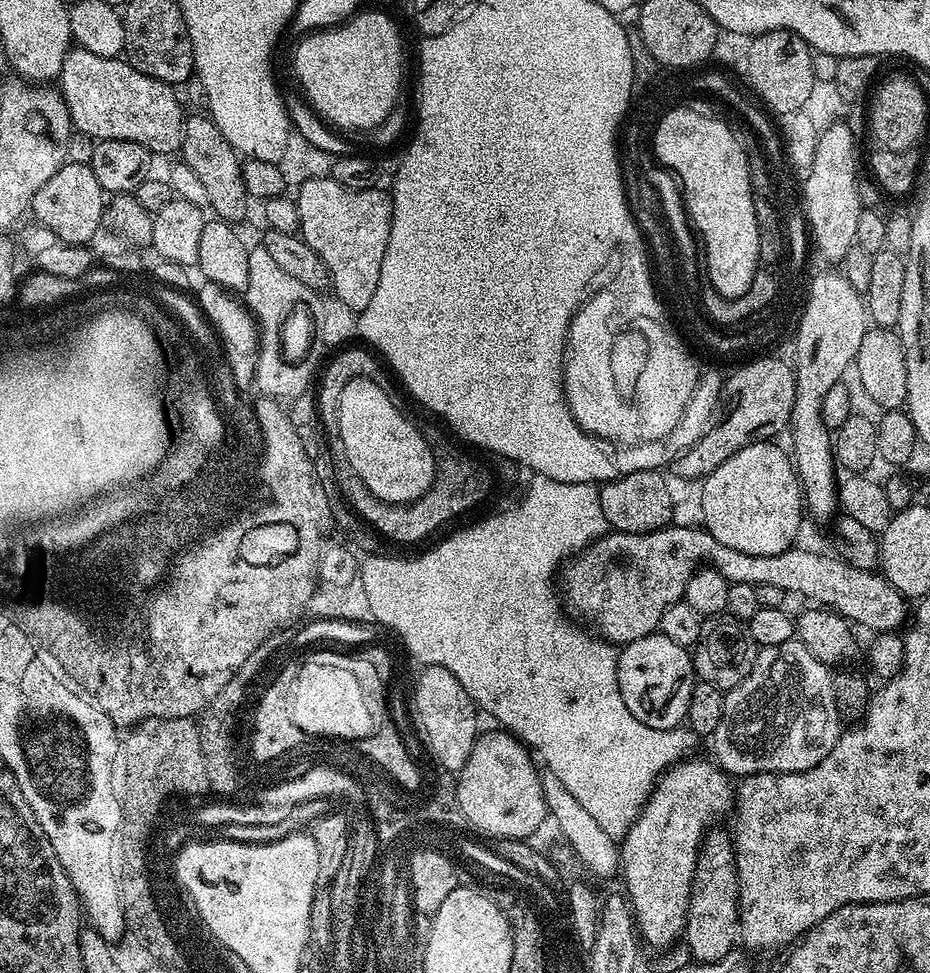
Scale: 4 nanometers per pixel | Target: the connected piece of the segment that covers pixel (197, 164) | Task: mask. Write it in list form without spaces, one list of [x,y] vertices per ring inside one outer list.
[[[188,114],[184,118],[184,142],[182,157],[188,163],[190,171],[196,175],[204,196],[208,199],[207,207],[213,208],[219,219],[236,222],[244,212],[244,200],[249,199],[247,190],[242,182],[242,160],[238,153],[222,138],[222,130],[207,114]]]

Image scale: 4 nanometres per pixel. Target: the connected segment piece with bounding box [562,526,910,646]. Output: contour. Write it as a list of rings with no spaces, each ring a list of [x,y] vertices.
[[[703,526],[676,527],[659,528],[653,532],[612,530],[601,536],[595,544],[589,544],[581,552],[576,553],[567,561],[562,572],[562,580],[564,576],[562,596],[567,607],[569,609],[572,607],[581,616],[579,619],[589,629],[599,633],[608,643],[623,646],[638,638],[646,638],[651,632],[657,631],[665,610],[684,599],[686,582],[690,582],[690,578],[698,568],[707,566],[718,570],[729,584],[746,582],[760,586],[778,586],[778,589],[785,594],[797,592],[798,595],[805,596],[813,605],[823,605],[823,607],[831,608],[833,612],[840,613],[853,625],[861,624],[864,628],[872,628],[873,633],[903,629],[909,619],[910,608],[904,605],[907,604],[906,597],[898,590],[894,590],[894,586],[890,586],[890,582],[884,579],[879,571],[858,570],[835,554],[823,556],[820,552],[811,552],[808,548],[800,548],[801,546],[790,547],[782,554],[762,554],[761,556],[742,554],[742,550],[730,550],[730,546],[722,546],[722,542],[718,542],[718,538],[714,538],[714,534],[710,534]]]

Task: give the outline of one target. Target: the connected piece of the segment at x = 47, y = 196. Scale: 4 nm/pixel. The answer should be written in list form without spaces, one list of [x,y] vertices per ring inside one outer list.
[[[63,163],[60,169],[34,194],[31,215],[36,215],[35,223],[49,228],[61,244],[92,244],[97,239],[96,232],[101,231],[100,219],[104,213],[106,194],[94,178],[94,170],[89,164]]]

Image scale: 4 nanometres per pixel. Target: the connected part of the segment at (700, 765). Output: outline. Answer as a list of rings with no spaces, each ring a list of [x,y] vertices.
[[[685,758],[662,773],[656,781],[656,787],[648,795],[644,808],[630,826],[630,830],[622,837],[622,843],[619,845],[620,872],[622,877],[624,876],[623,891],[626,893],[628,903],[634,909],[639,939],[657,944],[660,950],[667,949],[671,942],[681,939],[691,898],[696,859],[709,831],[708,823],[719,812],[731,813],[734,808],[734,784],[731,784],[733,781],[727,772],[711,759],[708,759],[709,761],[692,759]]]

